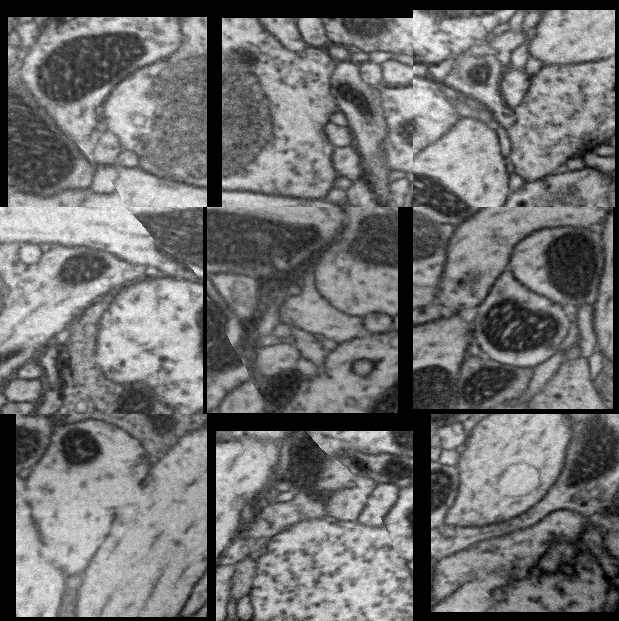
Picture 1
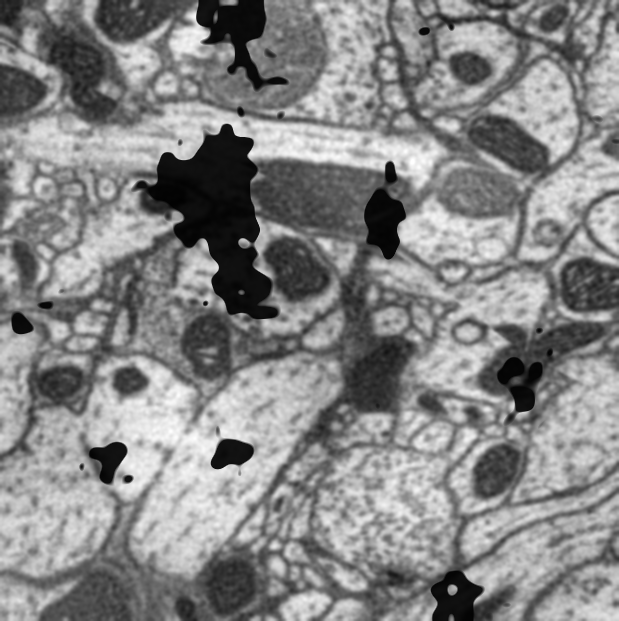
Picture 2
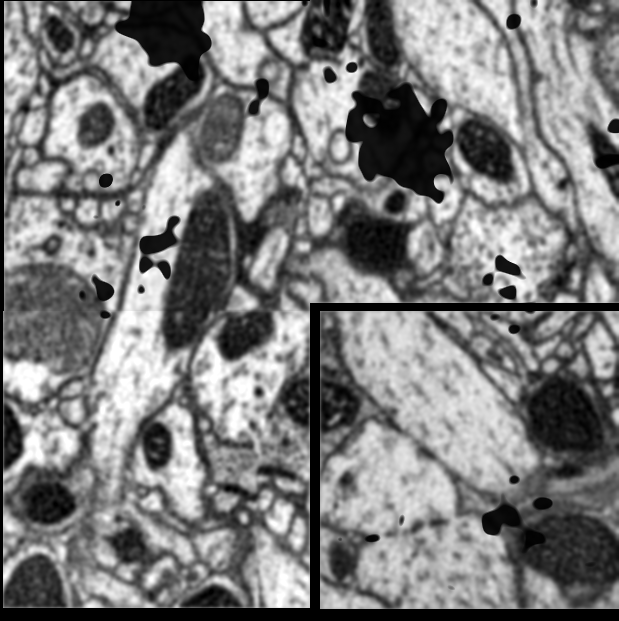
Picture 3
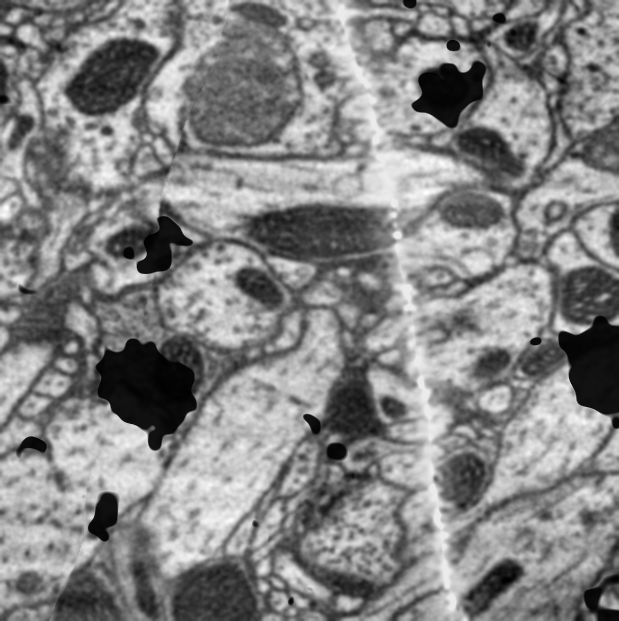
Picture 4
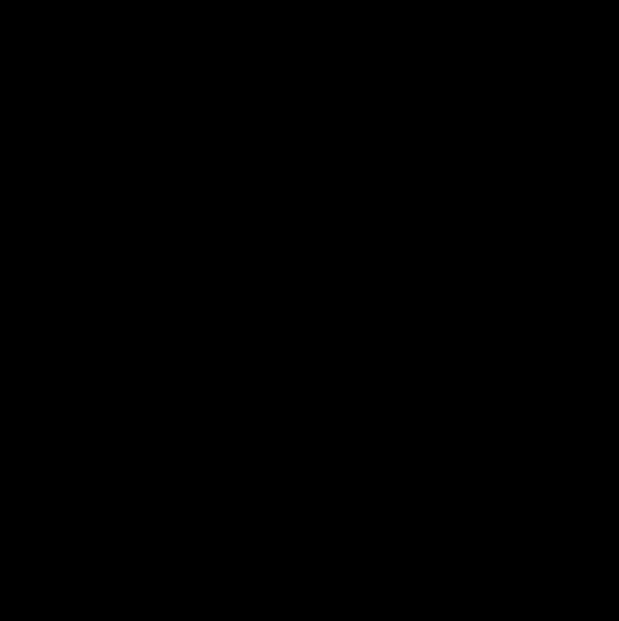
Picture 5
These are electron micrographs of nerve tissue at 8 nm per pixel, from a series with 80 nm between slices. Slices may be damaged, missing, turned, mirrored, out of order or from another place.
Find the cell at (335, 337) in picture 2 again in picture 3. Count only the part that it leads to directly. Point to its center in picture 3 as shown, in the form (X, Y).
(310, 291)

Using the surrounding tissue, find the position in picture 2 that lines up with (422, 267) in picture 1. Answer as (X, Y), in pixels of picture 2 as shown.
(495, 226)

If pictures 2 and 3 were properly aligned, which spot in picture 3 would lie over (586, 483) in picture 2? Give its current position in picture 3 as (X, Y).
(507, 56)

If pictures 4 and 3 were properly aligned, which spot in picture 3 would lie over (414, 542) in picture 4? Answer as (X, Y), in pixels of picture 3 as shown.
(524, 209)

